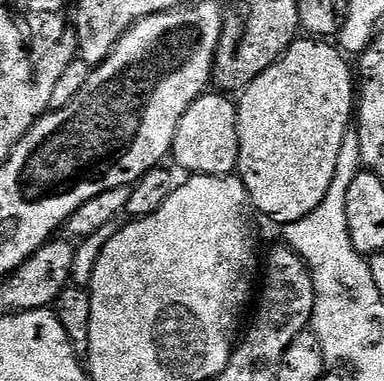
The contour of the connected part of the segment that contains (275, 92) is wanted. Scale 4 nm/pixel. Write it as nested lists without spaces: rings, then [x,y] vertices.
[[[304,36],[293,42],[286,53],[278,59],[262,76],[258,76],[251,84],[244,87],[236,102],[236,119],[238,120],[238,140],[240,141],[240,161],[238,163],[238,176],[244,182],[248,195],[252,197],[253,207],[272,218],[277,218],[280,224],[287,224],[294,220],[302,220],[302,216],[310,216],[318,204],[322,204],[322,196],[330,188],[330,180],[334,180],[334,168],[338,168],[338,151],[342,149],[342,140],[354,122],[354,70],[348,67],[349,59],[331,41],[317,40],[312,36]]]

